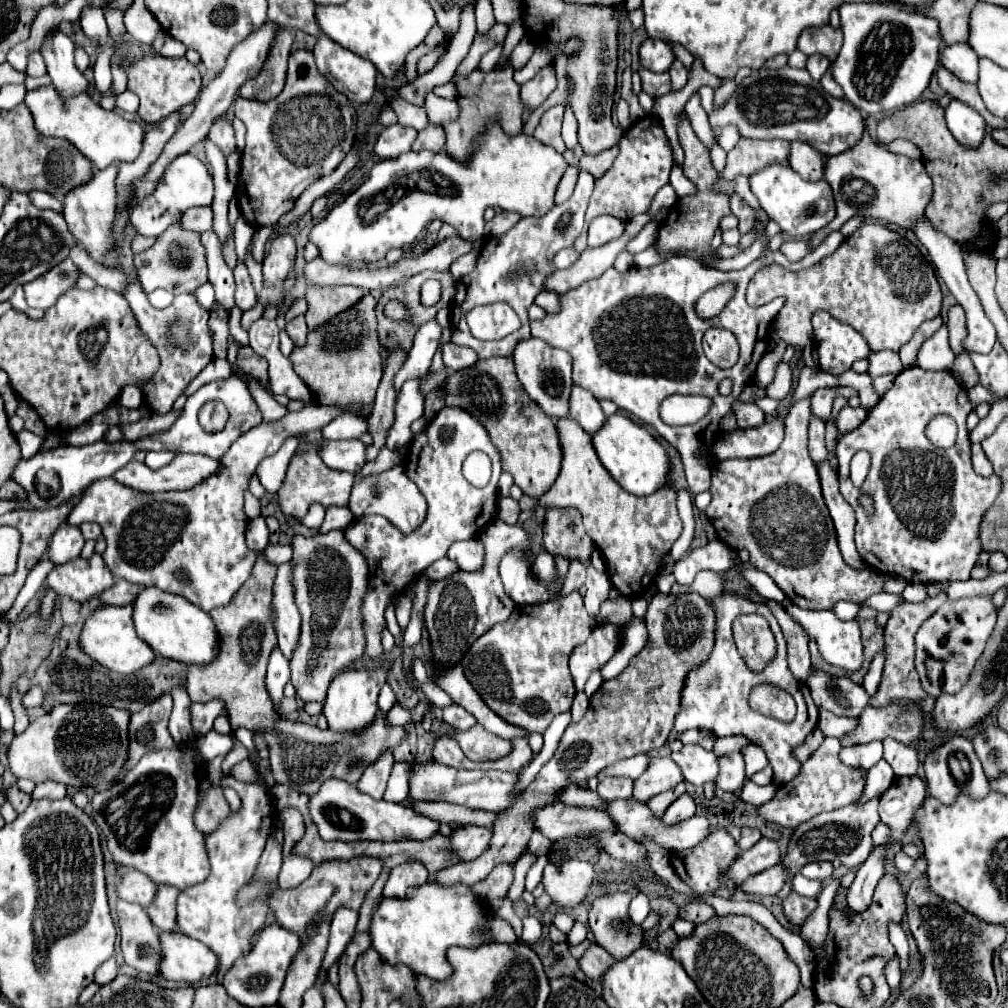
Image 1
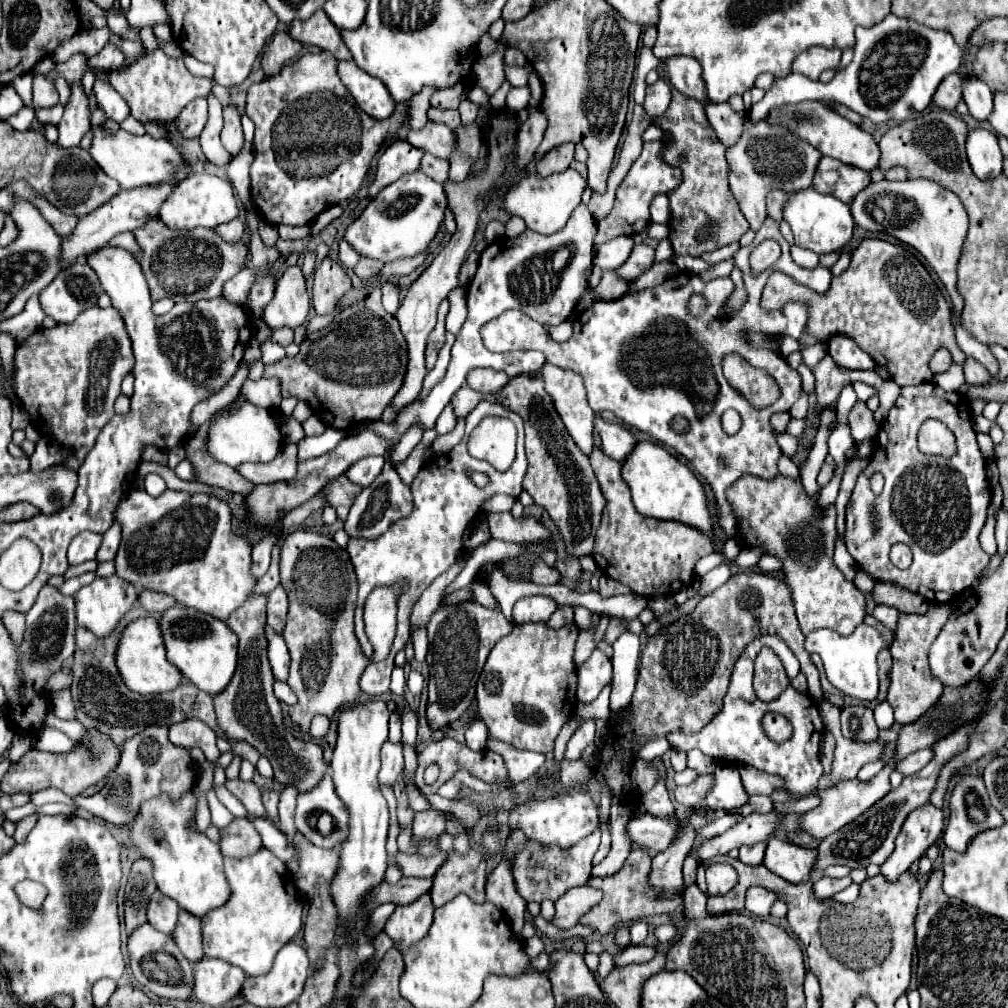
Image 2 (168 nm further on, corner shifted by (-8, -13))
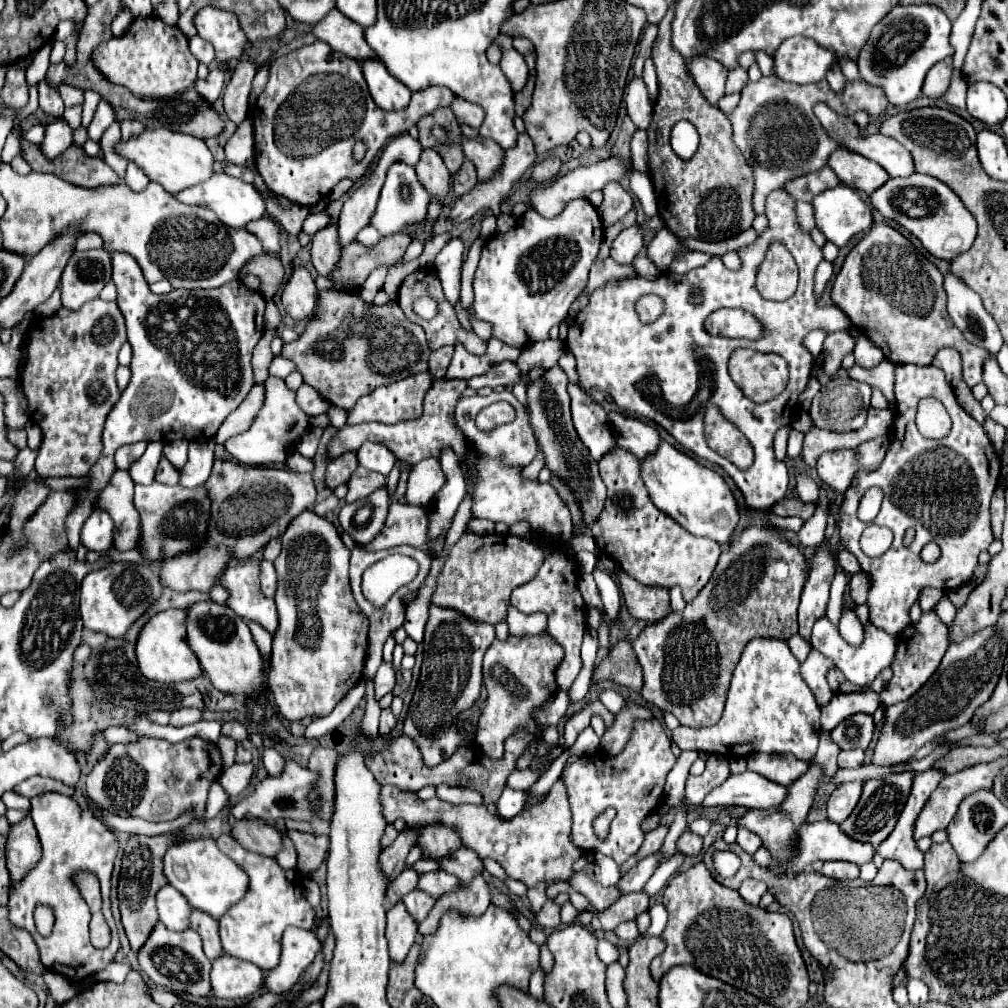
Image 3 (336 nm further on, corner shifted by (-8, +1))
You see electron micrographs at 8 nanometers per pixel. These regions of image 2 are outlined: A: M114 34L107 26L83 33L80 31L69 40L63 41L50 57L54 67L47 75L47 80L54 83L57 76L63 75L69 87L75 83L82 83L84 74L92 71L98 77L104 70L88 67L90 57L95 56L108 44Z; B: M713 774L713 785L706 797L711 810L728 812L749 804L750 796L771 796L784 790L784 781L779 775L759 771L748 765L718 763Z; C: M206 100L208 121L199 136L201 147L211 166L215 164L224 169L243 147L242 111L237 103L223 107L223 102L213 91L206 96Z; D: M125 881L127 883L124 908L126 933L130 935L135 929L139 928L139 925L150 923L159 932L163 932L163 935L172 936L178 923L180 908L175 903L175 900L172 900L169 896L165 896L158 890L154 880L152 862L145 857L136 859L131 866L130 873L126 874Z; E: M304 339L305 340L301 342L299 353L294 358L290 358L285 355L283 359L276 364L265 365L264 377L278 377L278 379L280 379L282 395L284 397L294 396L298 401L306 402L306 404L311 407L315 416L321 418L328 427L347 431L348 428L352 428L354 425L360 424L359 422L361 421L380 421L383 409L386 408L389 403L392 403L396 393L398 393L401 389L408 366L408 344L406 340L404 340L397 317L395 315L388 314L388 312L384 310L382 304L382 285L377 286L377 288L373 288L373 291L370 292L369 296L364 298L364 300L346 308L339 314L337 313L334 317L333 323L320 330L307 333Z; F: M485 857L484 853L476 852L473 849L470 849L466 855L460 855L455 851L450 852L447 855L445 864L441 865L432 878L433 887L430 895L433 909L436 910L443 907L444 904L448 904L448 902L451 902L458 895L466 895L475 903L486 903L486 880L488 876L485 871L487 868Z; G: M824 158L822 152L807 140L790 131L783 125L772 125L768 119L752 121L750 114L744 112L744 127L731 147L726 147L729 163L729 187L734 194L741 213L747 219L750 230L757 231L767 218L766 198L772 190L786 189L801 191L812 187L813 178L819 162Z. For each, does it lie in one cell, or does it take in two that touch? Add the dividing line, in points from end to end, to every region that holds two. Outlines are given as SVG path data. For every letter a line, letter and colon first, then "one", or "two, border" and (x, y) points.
A: two, border (89, 57), (84, 53), (78, 52), (73, 53), (65, 61), (54, 64)
B: two, border (739, 766), (737, 769), (742, 785), (750, 795)
C: two, border (224, 107), (221, 110), (223, 124), (220, 129), (219, 138), (222, 146), (232, 156)
D: two, border (157, 888), (147, 905), (146, 917), (148, 922)
E: one
F: one
G: one

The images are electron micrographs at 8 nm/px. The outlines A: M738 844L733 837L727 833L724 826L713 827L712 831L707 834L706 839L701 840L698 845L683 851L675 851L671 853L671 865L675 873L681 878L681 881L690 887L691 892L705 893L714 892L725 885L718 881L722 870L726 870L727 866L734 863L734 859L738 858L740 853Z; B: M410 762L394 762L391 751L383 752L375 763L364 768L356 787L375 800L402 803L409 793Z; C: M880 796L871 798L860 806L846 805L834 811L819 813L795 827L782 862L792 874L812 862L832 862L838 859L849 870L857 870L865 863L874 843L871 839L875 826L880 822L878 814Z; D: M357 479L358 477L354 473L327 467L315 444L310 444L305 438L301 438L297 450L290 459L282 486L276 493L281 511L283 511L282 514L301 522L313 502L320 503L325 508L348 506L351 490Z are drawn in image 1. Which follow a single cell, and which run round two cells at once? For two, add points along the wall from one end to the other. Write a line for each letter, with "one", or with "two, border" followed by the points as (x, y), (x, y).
A: one
B: two, border (394, 762), (387, 781), (382, 799)
C: one
D: one

